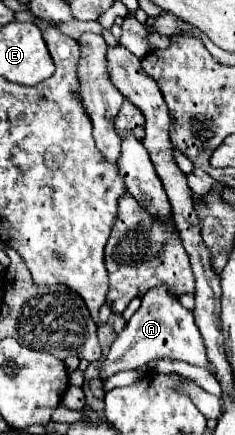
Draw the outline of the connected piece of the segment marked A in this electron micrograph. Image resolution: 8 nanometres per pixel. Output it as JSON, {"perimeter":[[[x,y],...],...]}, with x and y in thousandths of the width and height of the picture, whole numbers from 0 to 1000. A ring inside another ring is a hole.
{"perimeter":[[[694,657],[643,662],[609,680],[600,708],[557,726],[532,759],[481,786],[447,832],[430,841],[430,864],[464,869],[506,851],[591,846],[591,841],[609,841],[609,837],[626,837],[643,828],[668,828],[668,823],[779,828],[796,837],[855,841],[855,846],[889,851],[915,864],[915,846],[898,841],[898,832],[889,832],[889,823],[872,814],[864,777],[847,768],[838,745],[821,740],[821,722],[804,713],[787,713],[745,680],[711,676],[711,662],[694,662]]]}

